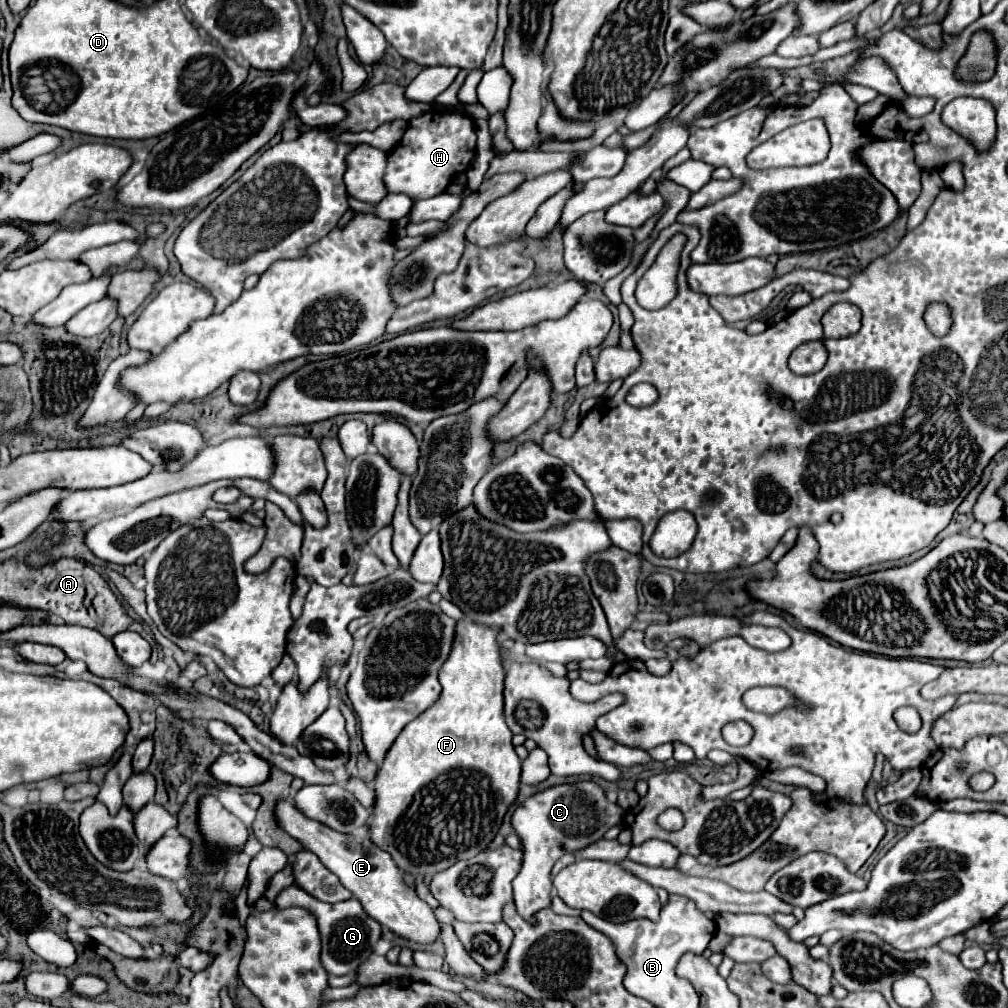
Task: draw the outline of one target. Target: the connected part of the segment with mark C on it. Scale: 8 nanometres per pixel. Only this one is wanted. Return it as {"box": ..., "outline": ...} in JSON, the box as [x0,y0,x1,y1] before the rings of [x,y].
{"box":[513,782,623,924],"outline":[[[593,782],[561,784],[537,792],[525,800],[513,814],[513,828],[523,844],[523,868],[513,880],[515,908],[527,922],[535,924],[535,914],[551,906],[551,868],[555,860],[567,852],[583,848],[603,838],[603,834],[621,822],[623,808],[609,802],[603,790]]]}

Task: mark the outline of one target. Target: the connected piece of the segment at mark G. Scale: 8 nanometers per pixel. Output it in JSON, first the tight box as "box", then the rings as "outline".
{"box":[275,884,381,976],"outline":[[[293,884],[293,886],[289,886],[287,890],[281,892],[281,896],[277,898],[275,904],[277,904],[279,910],[307,908],[311,914],[315,914],[319,934],[321,934],[321,962],[323,962],[323,968],[329,974],[335,974],[335,976],[345,976],[345,974],[353,972],[361,964],[361,958],[369,958],[369,954],[373,950],[373,944],[381,936],[379,922],[375,922],[373,918],[369,918],[365,914],[365,910],[363,910],[363,906],[357,898],[327,904],[327,902],[321,902],[321,900],[313,898],[311,894],[303,892],[301,888],[297,888]]]}

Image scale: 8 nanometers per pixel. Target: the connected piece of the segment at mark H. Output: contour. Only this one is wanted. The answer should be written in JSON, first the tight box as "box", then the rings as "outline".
{"box":[385,110,475,200],"outline":[[[431,110],[409,120],[401,142],[389,152],[385,186],[389,192],[403,192],[411,200],[423,200],[445,192],[457,174],[467,172],[475,156],[475,122],[457,110]]]}

